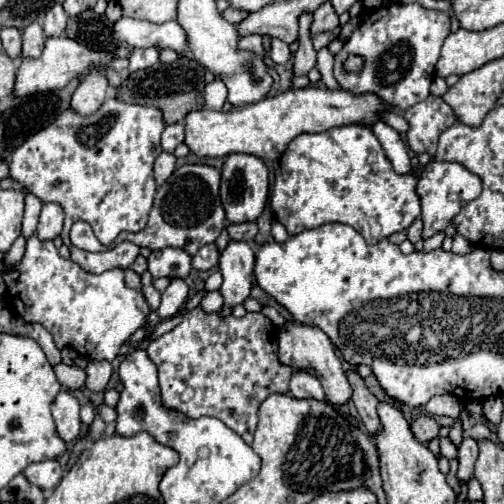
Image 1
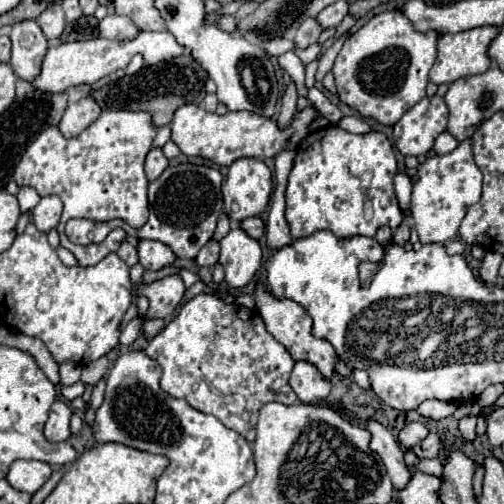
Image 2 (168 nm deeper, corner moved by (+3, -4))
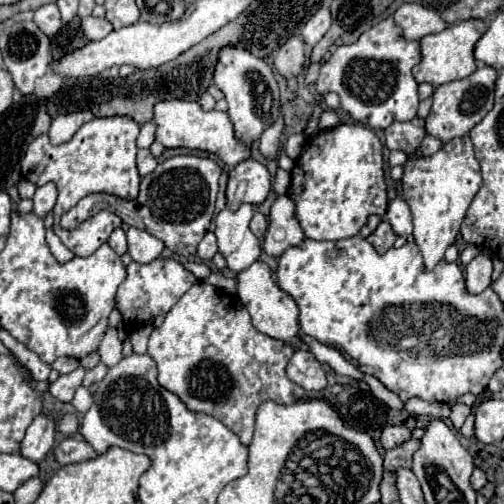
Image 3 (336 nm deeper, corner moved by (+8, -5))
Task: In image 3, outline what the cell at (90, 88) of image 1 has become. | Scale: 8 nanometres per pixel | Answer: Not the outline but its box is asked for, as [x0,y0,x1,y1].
[48,111,94,145]

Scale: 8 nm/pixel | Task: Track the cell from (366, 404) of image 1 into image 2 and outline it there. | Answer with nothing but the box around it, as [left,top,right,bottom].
[365,420,411,488]

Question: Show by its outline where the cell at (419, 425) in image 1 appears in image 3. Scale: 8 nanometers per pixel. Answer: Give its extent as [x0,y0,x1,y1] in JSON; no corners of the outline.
[380,425,410,449]

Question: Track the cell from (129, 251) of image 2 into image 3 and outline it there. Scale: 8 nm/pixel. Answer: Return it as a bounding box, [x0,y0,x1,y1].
[108,227,128,255]

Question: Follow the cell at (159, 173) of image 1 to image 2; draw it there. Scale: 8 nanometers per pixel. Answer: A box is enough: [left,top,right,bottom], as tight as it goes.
[145,148,169,182]

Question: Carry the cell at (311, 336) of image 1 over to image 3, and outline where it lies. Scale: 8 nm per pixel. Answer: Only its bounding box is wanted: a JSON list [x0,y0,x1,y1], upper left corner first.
[236,261,308,349]

